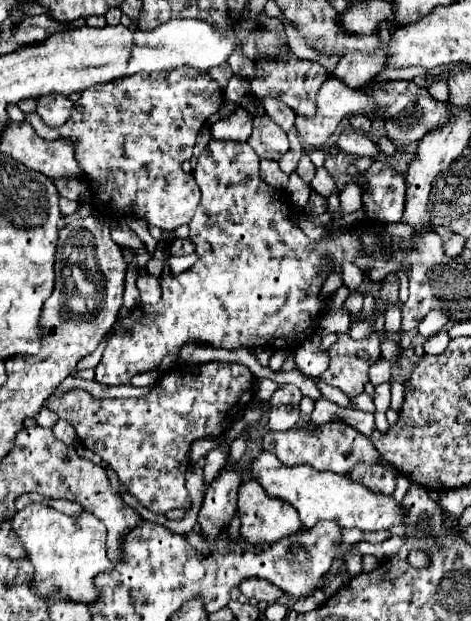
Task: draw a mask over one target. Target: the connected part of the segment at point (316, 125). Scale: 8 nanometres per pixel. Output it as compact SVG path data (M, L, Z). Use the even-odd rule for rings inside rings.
M329 77L323 87L319 89L319 95L317 95L317 115L307 119L307 117L297 117L295 119L295 127L301 135L301 141L305 141L307 145L311 147L321 147L327 143L327 139L335 133L337 129L337 123L347 117L347 115L361 115L361 113L373 113L375 119L383 121L385 123L385 131L387 131L387 137L391 139L393 145L397 145L399 149L407 149L409 145L415 145L419 143L427 133L439 129L439 127L445 127L449 121L451 121L451 111L449 111L449 105L447 101L437 101L429 95L429 91L425 87L419 87L417 83L413 81L379 81L379 83L371 83L369 89L363 89L363 87L351 87L347 85L345 81L341 79L335 79L335 77Z

